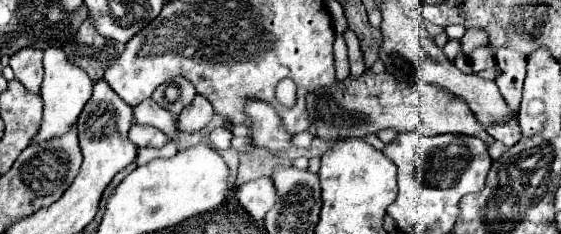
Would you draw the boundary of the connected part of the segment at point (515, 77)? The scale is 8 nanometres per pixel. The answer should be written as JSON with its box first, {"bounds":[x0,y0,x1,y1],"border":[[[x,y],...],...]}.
{"bounds":[495,47,527,113],"border":[[[501,47],[499,51],[495,51],[495,63],[497,63],[497,69],[499,69],[495,83],[501,89],[501,95],[507,101],[507,105],[513,105],[513,111],[517,113],[519,103],[521,103],[523,79],[527,75],[525,59],[519,57],[517,51]]]}

